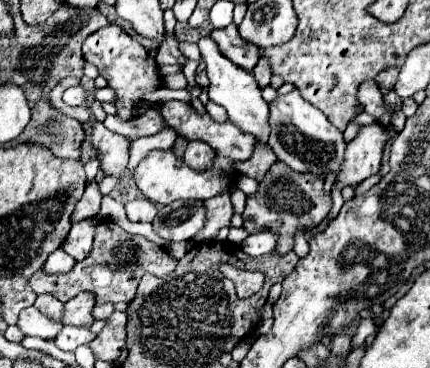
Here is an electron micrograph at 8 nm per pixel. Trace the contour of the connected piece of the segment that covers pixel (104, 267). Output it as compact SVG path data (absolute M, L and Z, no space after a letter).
M100 220L96 226L92 254L86 260L78 262L72 268L72 272L68 272L64 276L56 276L56 278L52 278L40 270L40 272L36 272L36 276L32 276L28 280L28 284L36 294L52 294L60 302L68 302L76 294L88 290L88 292L96 294L98 304L102 304L102 302L116 304L116 302L132 302L138 282L146 272L162 278L162 276L168 276L172 270L176 270L176 266L178 266L178 260L172 258L166 248L152 244L144 236L134 236L134 234L124 232L112 220Z

